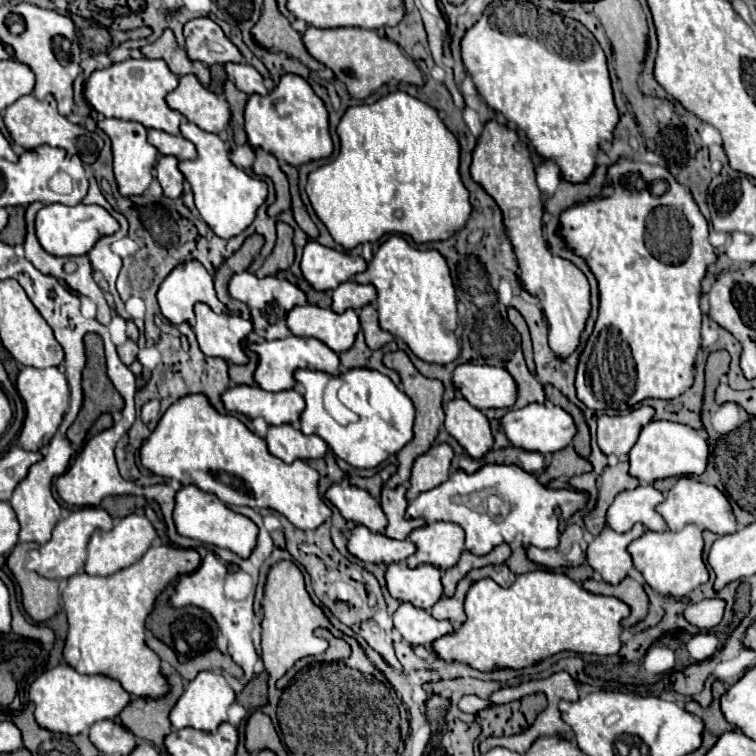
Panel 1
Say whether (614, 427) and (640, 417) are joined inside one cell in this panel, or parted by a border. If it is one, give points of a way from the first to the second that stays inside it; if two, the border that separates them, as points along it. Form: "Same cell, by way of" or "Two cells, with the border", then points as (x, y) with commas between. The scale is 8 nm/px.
Same cell, by way of (627, 422)

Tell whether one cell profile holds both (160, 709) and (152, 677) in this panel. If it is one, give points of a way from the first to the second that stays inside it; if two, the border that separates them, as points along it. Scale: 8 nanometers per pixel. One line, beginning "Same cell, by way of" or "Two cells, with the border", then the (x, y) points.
Two cells, with the border (134, 698), (153, 698), (154, 700), (159, 700), (170, 693), (171, 686), (161, 669), (161, 661)

